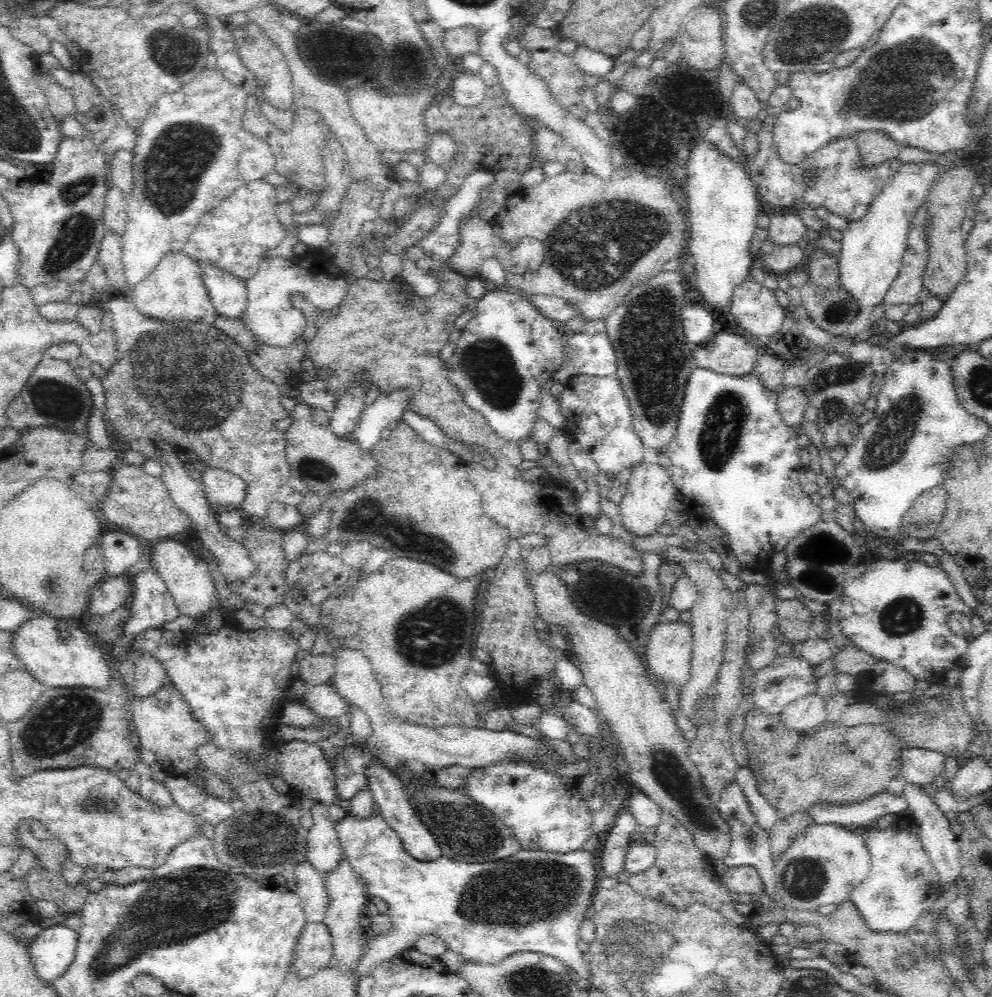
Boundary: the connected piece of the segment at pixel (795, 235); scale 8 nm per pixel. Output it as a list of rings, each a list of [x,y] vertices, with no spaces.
[[[798,213],[771,215],[768,233],[768,237],[774,245],[787,246],[797,244],[798,240],[802,238],[812,238]]]

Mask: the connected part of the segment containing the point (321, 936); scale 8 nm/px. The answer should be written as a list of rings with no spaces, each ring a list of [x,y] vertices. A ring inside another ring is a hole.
[[[308,923],[302,931],[297,950],[291,970],[301,977],[315,975],[319,970],[328,967],[329,960],[334,956],[334,947],[326,924]]]

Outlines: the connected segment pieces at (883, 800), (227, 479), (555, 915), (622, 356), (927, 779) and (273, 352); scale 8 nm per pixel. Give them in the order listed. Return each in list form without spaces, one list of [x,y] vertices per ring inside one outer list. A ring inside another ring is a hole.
[[[882,791],[852,804],[820,803],[807,809],[813,822],[816,824],[841,824],[865,829],[884,816],[884,814],[897,814],[908,812],[904,795],[894,795],[888,791]]]
[[[209,467],[203,472],[203,491],[209,504],[225,504],[240,508],[247,495],[247,484],[229,470]]]
[[[346,815],[338,824],[335,824],[335,829],[341,842],[341,848],[344,856],[347,858],[352,868],[355,870],[357,877],[361,880],[361,883],[365,886],[365,891],[369,898],[375,897],[382,898],[388,905],[387,915],[390,919],[390,930],[386,934],[380,934],[380,936],[370,934],[370,942],[366,944],[364,954],[360,956],[357,967],[354,969],[354,973],[357,976],[357,980],[360,976],[372,972],[372,968],[376,964],[380,964],[382,960],[388,960],[392,956],[397,956],[400,952],[404,952],[407,949],[414,949],[415,944],[426,935],[432,935],[442,941],[446,945],[446,949],[461,954],[463,958],[472,963],[480,963],[485,965],[499,965],[504,959],[507,959],[510,955],[519,952],[537,952],[546,956],[552,956],[556,960],[562,961],[567,968],[573,970],[579,981],[584,978],[592,978],[591,964],[586,961],[582,955],[582,951],[578,949],[578,941],[580,940],[580,927],[582,923],[588,918],[589,908],[591,907],[591,898],[595,893],[595,889],[599,886],[600,874],[598,871],[599,859],[594,857],[590,852],[586,850],[578,850],[576,852],[530,852],[530,850],[520,850],[513,856],[505,859],[492,860],[484,863],[472,863],[454,860],[450,857],[440,857],[435,861],[419,861],[414,859],[404,851],[402,841],[398,838],[394,829],[388,826],[388,823],[380,815],[372,815],[370,818],[359,819],[354,815]]]
[[[658,272],[638,288],[632,289],[622,304],[606,318],[607,335],[615,346],[617,378],[620,380],[633,416],[633,425],[641,438],[643,448],[662,450],[674,436],[680,404],[684,398],[690,372],[697,367],[693,362],[693,347],[685,339],[681,325],[681,310],[686,300],[686,288],[682,286],[682,272]]]
[[[906,749],[897,760],[900,765],[899,775],[910,784],[930,784],[944,774],[947,760],[948,757],[934,750]]]
[[[300,337],[286,348],[260,345],[257,351],[249,353],[249,357],[254,368],[260,371],[260,375],[270,379],[272,383],[298,384],[298,376],[301,374],[300,362],[304,352],[307,352],[307,343]],[[286,368],[294,370],[294,374],[285,376]]]

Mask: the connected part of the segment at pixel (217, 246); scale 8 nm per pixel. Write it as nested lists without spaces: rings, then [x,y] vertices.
[[[265,179],[255,180],[245,184],[222,201],[214,210],[207,212],[199,220],[198,225],[190,234],[188,241],[183,246],[183,251],[199,262],[208,263],[244,282],[254,278],[259,269],[259,264],[268,258],[268,252],[285,240],[286,222],[280,219],[276,204],[277,186]]]

